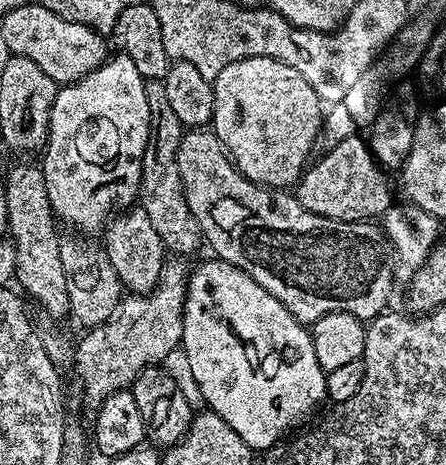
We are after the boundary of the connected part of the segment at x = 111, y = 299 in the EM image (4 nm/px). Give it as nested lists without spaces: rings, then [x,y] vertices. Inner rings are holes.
[[[82,235],[62,237],[60,259],[64,263],[64,275],[68,279],[68,303],[70,317],[76,319],[86,329],[94,329],[114,316],[118,302],[124,296],[122,280],[116,275],[116,267],[108,259],[105,248],[94,246],[90,239]]]

